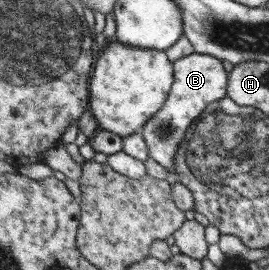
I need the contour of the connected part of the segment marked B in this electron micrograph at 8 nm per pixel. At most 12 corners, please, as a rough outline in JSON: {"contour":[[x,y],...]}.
{"contour":[[193,52],[174,61],[166,103],[141,129],[150,157],[178,182],[174,159],[228,72]]}

